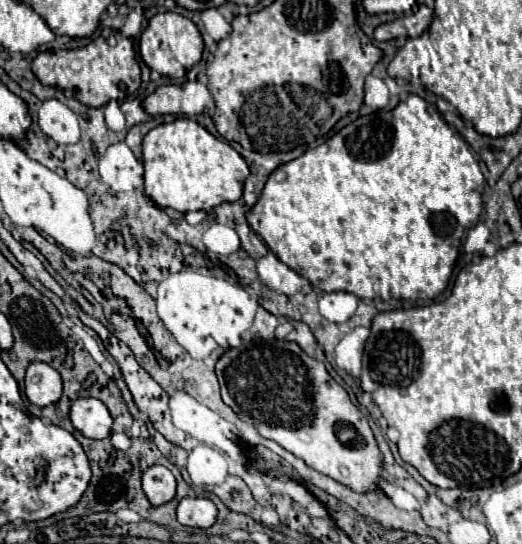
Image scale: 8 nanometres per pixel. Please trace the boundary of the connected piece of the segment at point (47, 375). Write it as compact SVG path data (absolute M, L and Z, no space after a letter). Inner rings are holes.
M35 361L27 367L25 395L37 407L47 407L59 401L63 391L61 375L47 363Z

